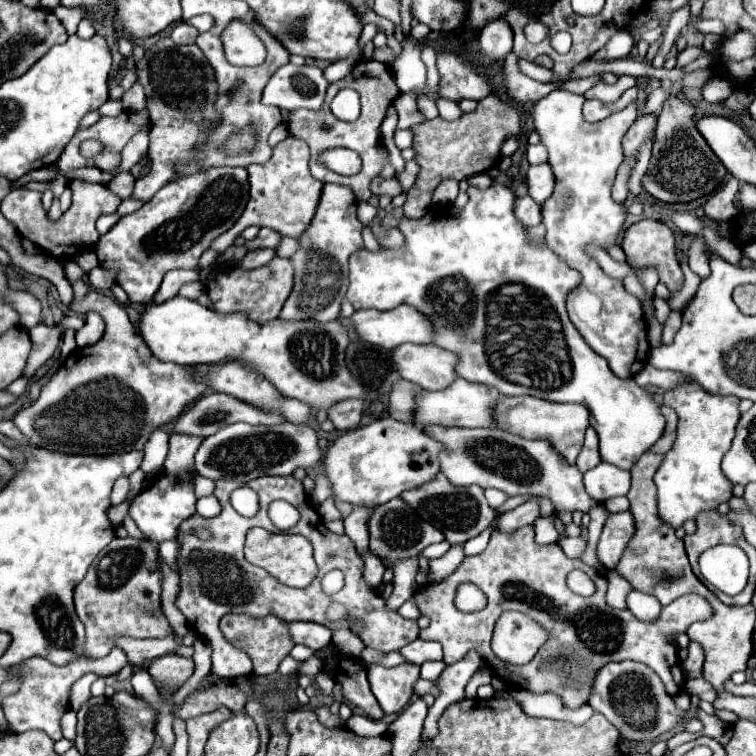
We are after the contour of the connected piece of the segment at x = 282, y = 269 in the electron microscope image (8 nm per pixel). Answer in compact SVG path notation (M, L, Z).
M274 257L270 265L260 269L240 269L240 267L222 267L220 273L216 273L208 283L208 295L212 299L212 309L220 313L234 313L242 311L252 321L270 321L276 319L282 305L286 303L288 295L294 287L294 267L287 258Z

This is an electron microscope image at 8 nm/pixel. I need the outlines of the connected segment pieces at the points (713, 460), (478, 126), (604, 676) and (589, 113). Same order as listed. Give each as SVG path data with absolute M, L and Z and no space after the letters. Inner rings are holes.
M698 383L680 385L664 395L664 405L672 407L680 421L676 443L664 455L654 483L658 487L658 515L674 529L682 527L688 519L696 519L702 511L716 509L732 497L732 483L722 473L720 463L734 439L734 429L740 419L738 403L738 397L708 393Z
M490 95L478 103L476 111L464 113L458 121L446 121L442 117L436 117L432 121L412 127L412 131L414 131L412 147L418 153L416 161L420 165L420 173L414 187L406 193L408 199L404 203L404 215L408 219L420 219L426 215L432 203L432 193L440 181L444 179L462 181L494 167L500 159L500 149L506 137L518 139L522 125L520 125L518 111L510 105L508 99Z
M618 661L604 665L594 679L590 707L596 713L602 713L626 741L656 741L668 737L686 719L686 711L676 707L660 677L648 665L638 661Z
M632 87L632 89L628 89L628 91L626 91L618 101L614 101L614 103L602 103L602 101L598 101L598 99L588 99L583 105L584 119L590 123L598 122L600 119L606 119L606 117L610 117L612 113L622 111L632 99L636 99L636 95L638 95L638 89Z

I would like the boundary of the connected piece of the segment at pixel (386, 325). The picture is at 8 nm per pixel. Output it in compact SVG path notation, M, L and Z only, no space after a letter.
M406 303L398 305L396 309L390 309L390 311L360 309L360 311L354 311L354 315L350 319L362 341L368 341L368 343L384 347L384 349L394 349L402 343L430 343L434 337L432 321L426 315L422 315L418 309L414 309L412 305L406 305Z

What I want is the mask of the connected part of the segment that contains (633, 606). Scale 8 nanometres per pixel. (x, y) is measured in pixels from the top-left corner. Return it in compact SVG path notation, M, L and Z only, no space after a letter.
M632 591L632 593L628 595L628 609L630 609L634 615L638 615L640 619L652 621L652 619L658 617L662 605L660 605L660 601L658 601L656 597L652 597L652 595L646 595L646 593L642 593L642 591Z

